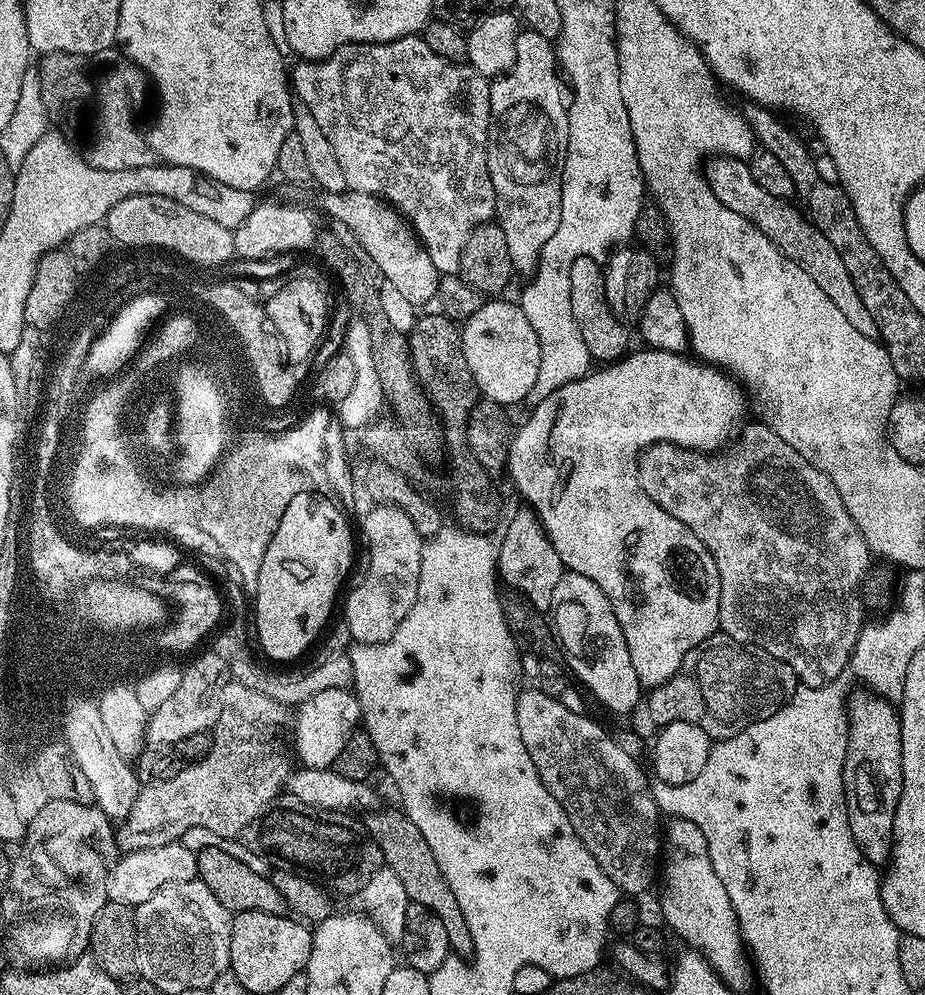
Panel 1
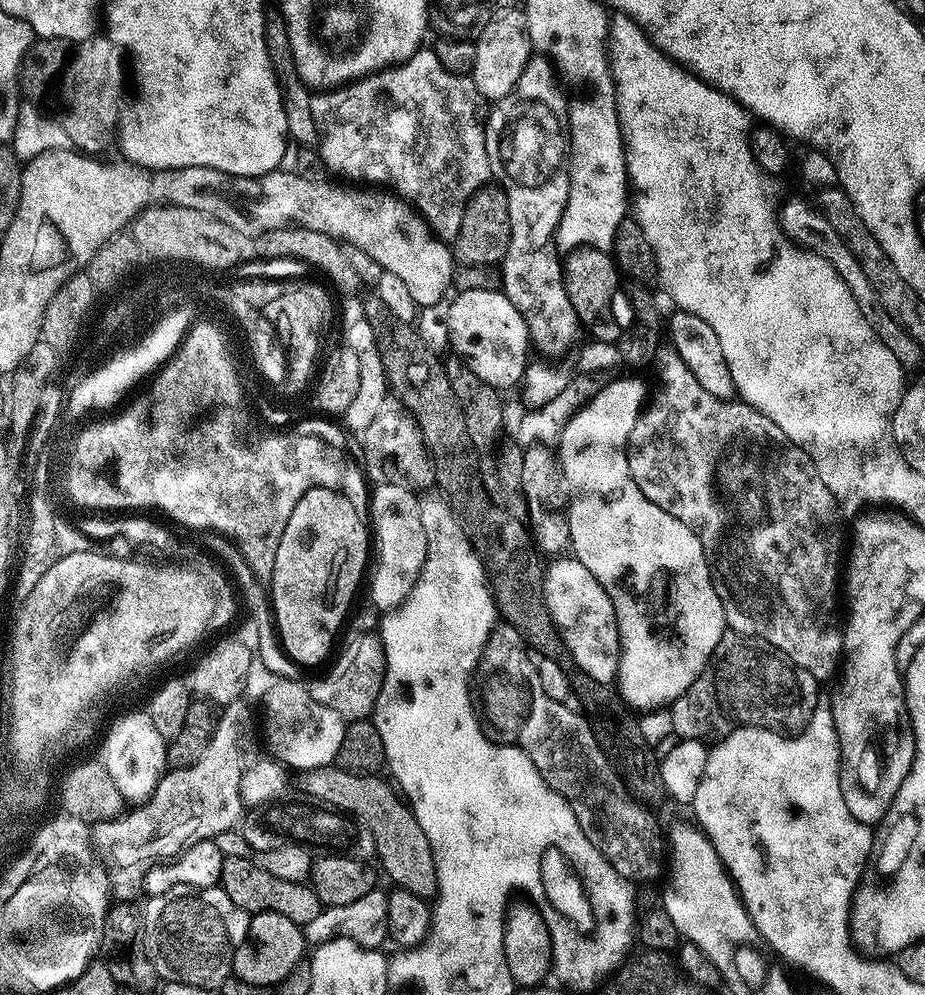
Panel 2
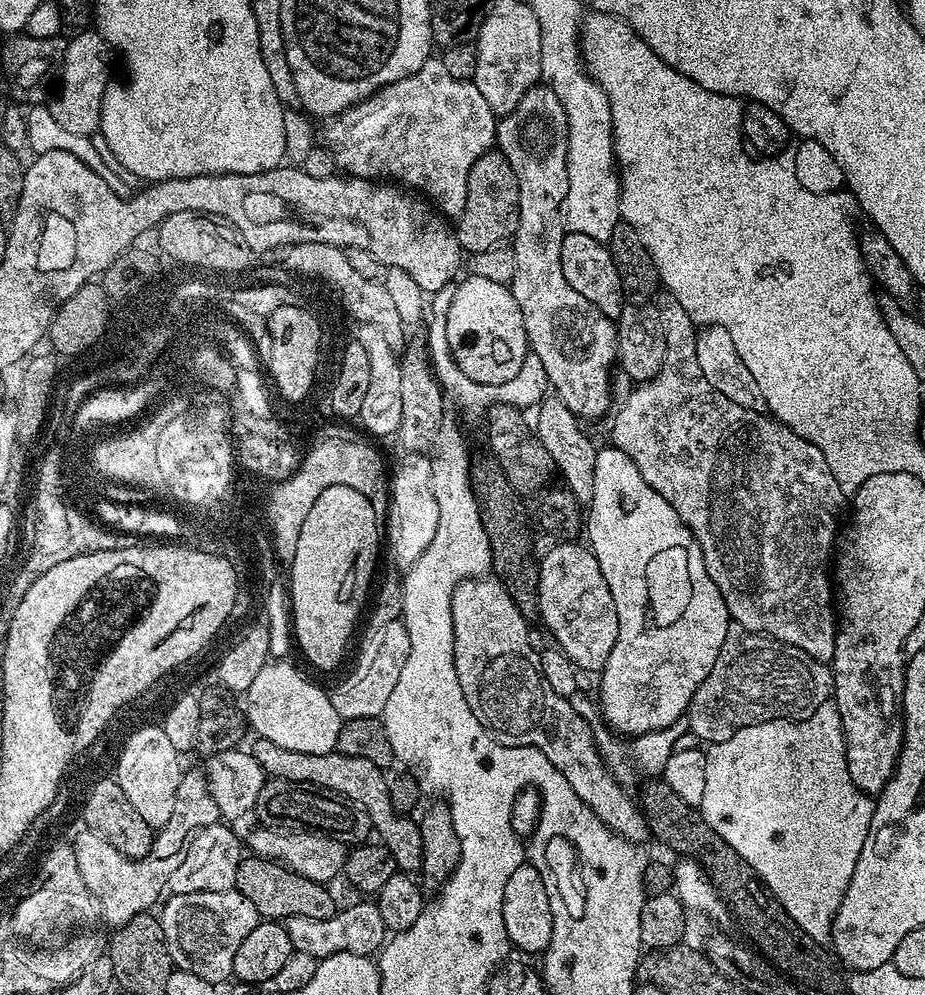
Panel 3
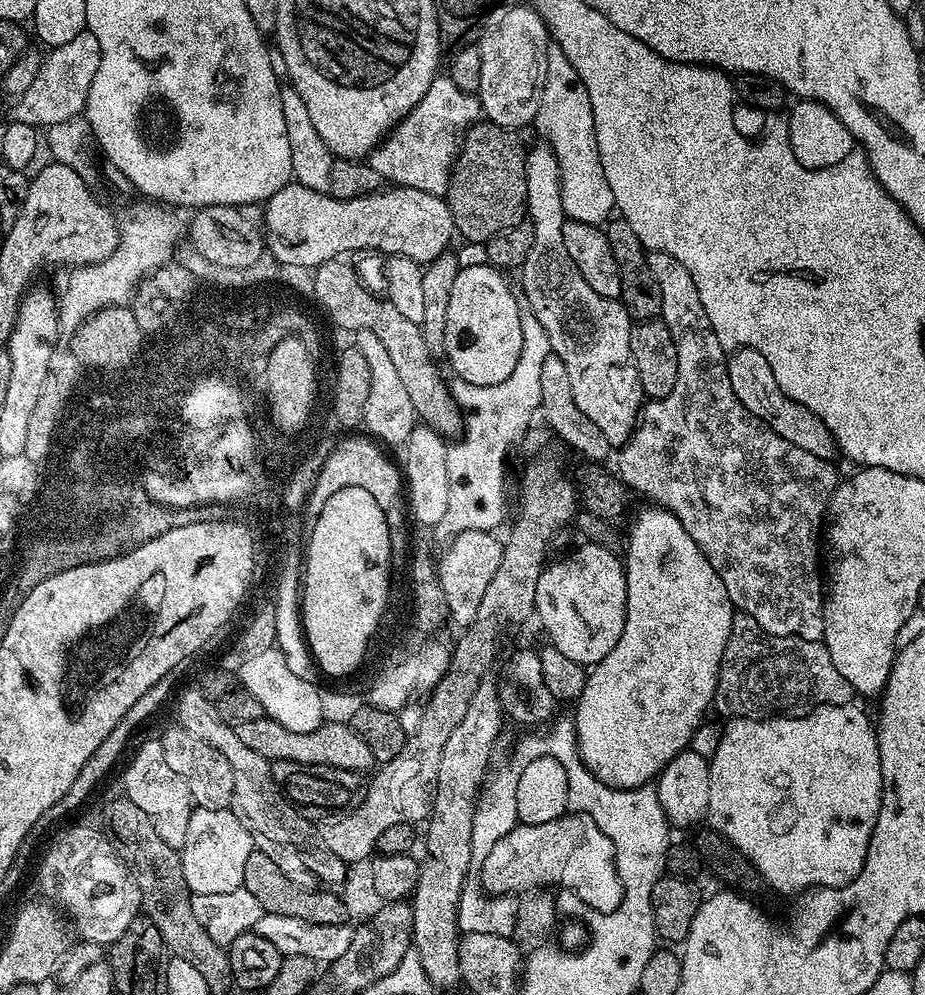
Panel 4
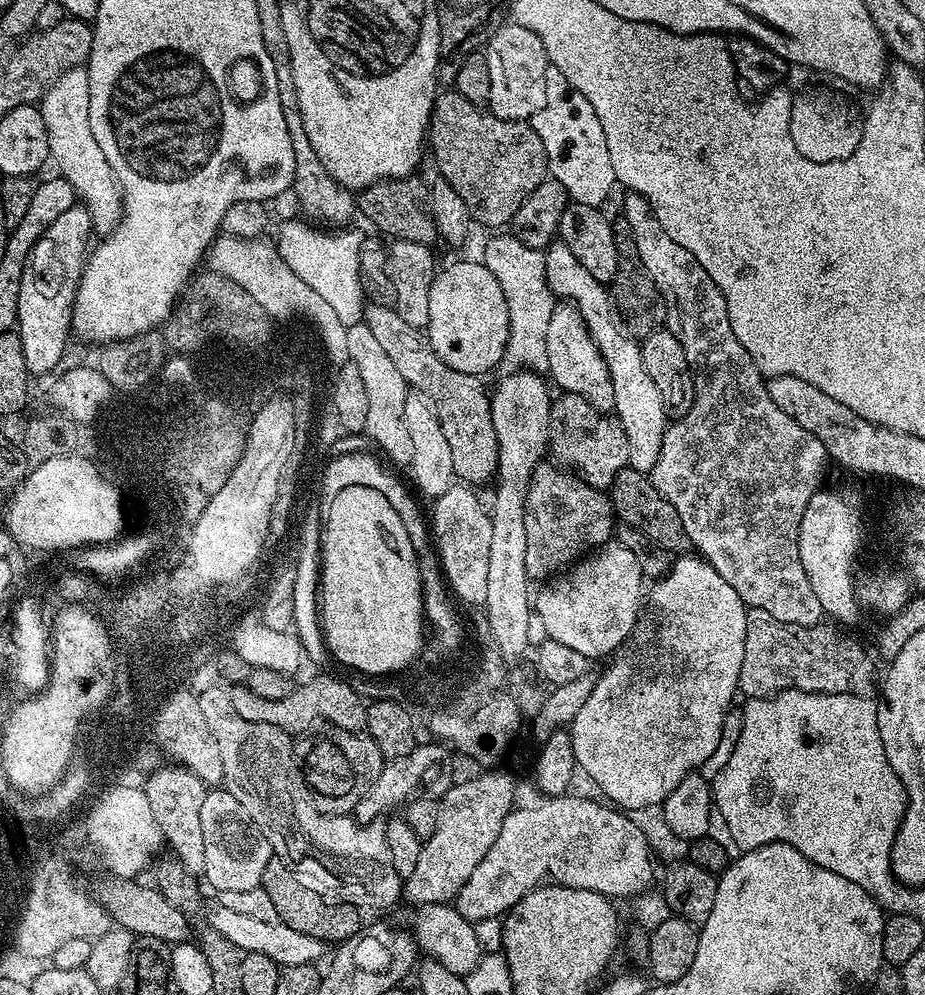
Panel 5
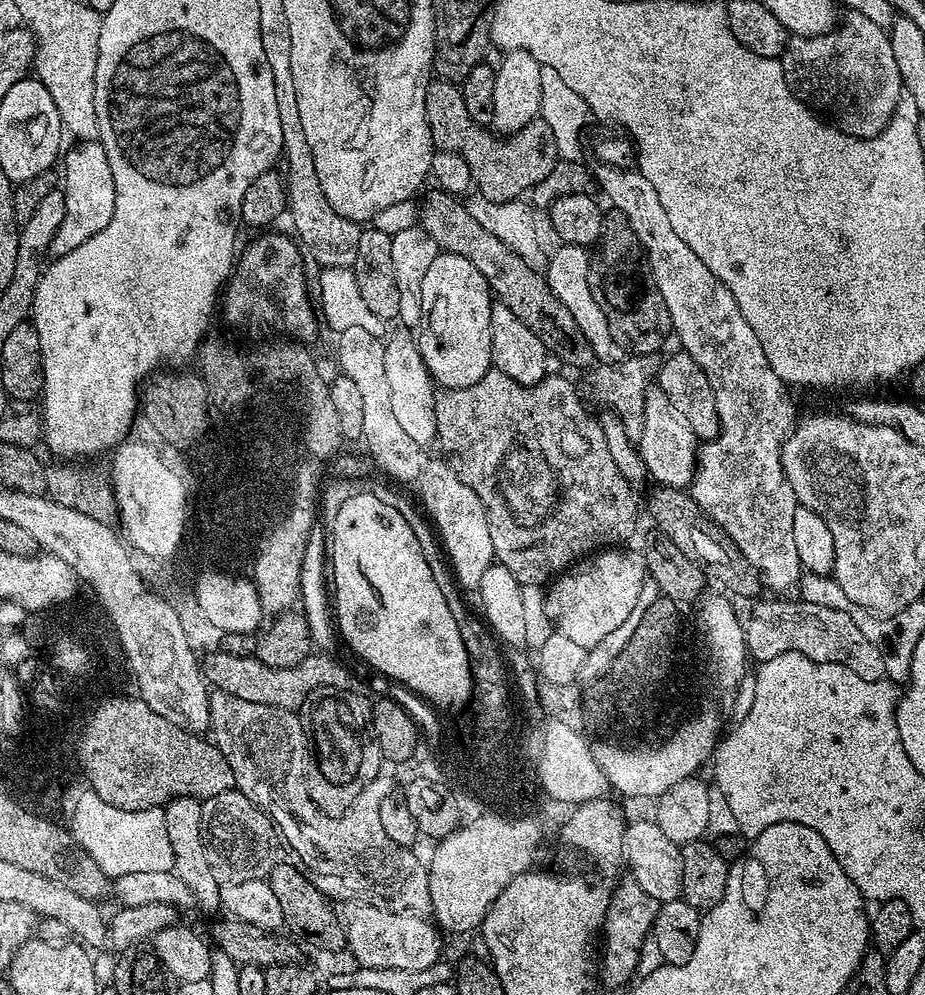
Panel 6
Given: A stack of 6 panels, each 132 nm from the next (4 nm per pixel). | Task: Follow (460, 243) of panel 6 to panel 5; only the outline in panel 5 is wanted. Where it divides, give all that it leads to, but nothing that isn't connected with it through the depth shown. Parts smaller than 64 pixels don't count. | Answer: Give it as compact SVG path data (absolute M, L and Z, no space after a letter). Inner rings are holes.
M413 174L404 177L403 180L379 180L359 189L355 202L359 215L364 215L369 221L364 220L372 228L376 227L377 229L373 229L377 233L392 240L409 240L432 246L437 243L438 235L430 207L429 185L423 184L418 177L419 175Z

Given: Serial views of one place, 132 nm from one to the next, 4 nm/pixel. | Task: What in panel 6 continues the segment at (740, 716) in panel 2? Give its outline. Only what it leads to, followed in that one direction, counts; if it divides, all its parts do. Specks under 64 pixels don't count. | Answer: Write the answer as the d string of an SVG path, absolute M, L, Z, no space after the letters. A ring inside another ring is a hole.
M792 598L764 599L757 599L753 603L757 604L753 606L752 613L746 616L744 637L748 643L748 655L753 661L763 662L778 654L797 652L806 654L806 658L811 660L846 666L854 670L858 678L885 679L886 667L882 662L882 654L858 630L849 614L827 606L808 604L799 598L793 598L793 600L788 600Z

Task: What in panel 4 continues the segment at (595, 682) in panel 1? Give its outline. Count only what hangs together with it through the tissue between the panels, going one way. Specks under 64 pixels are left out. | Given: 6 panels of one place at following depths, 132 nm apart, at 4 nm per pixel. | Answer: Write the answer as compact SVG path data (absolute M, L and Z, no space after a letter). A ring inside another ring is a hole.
M587 542L581 545L569 556L553 559L545 567L538 578L534 616L537 621L540 619L545 634L552 639L549 640L551 647L562 650L562 654L574 658L574 662L591 666L606 658L606 654L618 646L618 638L622 638L622 626L626 626L626 574L623 559L613 549Z

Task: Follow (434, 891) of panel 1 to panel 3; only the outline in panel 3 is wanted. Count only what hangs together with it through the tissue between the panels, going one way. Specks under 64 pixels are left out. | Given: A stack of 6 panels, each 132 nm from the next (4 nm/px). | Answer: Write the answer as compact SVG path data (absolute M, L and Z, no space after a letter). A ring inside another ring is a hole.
M253 739L250 745L252 757L262 766L265 777L311 786L313 788L325 788L334 790L337 797L351 800L366 814L370 814L370 822L378 833L379 843L387 846L390 854L394 854L396 867L399 871L416 874L424 867L424 843L420 833L420 825L415 819L400 820L398 805L392 798L392 788L386 777L385 769L374 766L374 762L366 762L366 758L354 758L343 756L341 752L327 752L326 754L298 754L298 750L286 750L282 746L274 746L274 742Z

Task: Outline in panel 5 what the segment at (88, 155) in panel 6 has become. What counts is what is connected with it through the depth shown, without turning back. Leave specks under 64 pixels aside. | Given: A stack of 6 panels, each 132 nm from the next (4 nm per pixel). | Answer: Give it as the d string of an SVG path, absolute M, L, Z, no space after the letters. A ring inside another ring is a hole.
M79 202L73 204L70 210L58 214L42 238L38 238L24 264L22 278L18 282L14 328L20 334L22 358L26 358L29 377L36 378L54 371L64 356L64 347L72 332L72 304L78 292L78 273L86 250L89 219L88 209Z

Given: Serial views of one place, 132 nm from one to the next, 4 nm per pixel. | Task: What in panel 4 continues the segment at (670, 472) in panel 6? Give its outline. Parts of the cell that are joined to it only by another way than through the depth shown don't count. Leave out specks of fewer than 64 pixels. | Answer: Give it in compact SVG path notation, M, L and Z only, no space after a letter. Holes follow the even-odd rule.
M540 142L537 148L529 147L526 152L526 194L528 206L527 219L533 228L533 244L526 254L520 269L520 280L524 283L523 299L528 299L527 307L542 324L551 346L551 355L566 366L566 374L570 377L570 394L574 394L574 402L578 408L602 430L606 442L610 446L619 446L628 441L632 431L640 419L640 409L646 397L638 370L630 354L630 334L633 319L619 300L602 298L591 286L586 286L586 278L578 274L578 266L566 254L566 242L562 242L562 226L566 215L563 210L562 190L560 189L559 164L555 154L547 143Z

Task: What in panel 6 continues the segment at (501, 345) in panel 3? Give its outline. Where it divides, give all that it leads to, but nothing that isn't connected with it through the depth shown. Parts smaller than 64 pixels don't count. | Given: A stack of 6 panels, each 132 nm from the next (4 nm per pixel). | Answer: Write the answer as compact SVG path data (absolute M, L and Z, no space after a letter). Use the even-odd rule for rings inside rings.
M441 251L434 258L422 282L424 323L418 334L420 353L441 389L474 386L492 368L490 350L490 318L494 293L486 278L466 258L453 252Z

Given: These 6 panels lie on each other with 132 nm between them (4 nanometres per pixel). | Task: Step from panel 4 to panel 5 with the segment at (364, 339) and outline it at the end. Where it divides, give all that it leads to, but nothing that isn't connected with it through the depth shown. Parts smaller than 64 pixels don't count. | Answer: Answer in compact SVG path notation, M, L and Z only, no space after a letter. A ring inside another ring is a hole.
M358 323L347 327L346 356L362 374L366 386L366 436L369 436L396 464L411 465L414 454L414 442L410 442L410 433L406 431L404 417L405 402L410 389L408 383L398 374L394 362L382 351L382 346L374 339L370 326Z

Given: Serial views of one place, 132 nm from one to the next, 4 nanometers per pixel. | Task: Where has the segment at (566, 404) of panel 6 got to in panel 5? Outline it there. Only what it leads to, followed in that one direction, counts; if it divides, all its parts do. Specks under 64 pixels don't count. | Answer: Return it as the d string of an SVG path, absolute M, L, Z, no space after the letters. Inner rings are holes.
M369 303L364 309L363 321L366 326L370 326L374 339L382 346L382 351L386 353L390 362L394 362L394 367L398 369L398 374L408 383L409 389L415 390L423 396L432 406L436 413L438 422L442 426L442 434L446 434L446 446L450 446L450 458L452 459L452 471L461 481L469 485L484 484L493 479L498 462L498 442L494 434L494 422L492 421L492 402L489 393L484 393L484 380L479 376L462 374L462 370L448 368L438 354L428 345L425 333L419 328L408 325L399 314L395 307L383 304ZM548 462L541 463L532 476L524 499L524 522L526 574L536 582L557 575L614 536L611 499L601 489L590 487L579 475Z

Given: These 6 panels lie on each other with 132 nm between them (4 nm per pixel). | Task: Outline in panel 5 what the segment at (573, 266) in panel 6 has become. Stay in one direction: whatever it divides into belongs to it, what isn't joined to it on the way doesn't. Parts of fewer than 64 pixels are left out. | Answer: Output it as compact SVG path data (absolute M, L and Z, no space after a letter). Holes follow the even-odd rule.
M567 302L555 305L550 314L550 324L546 333L546 369L547 375L552 375L551 383L560 387L561 393L573 392L586 398L589 406L605 414L613 411L614 388L610 382L610 374L594 338L586 330L578 310Z

